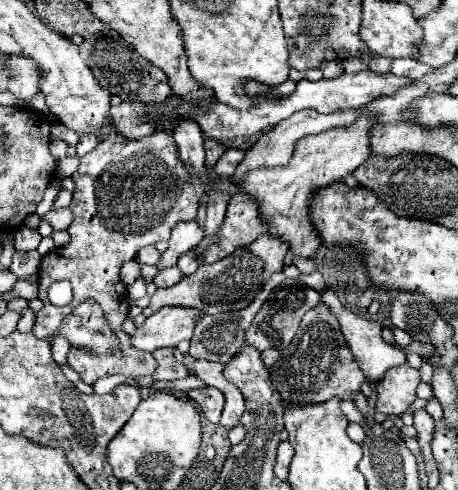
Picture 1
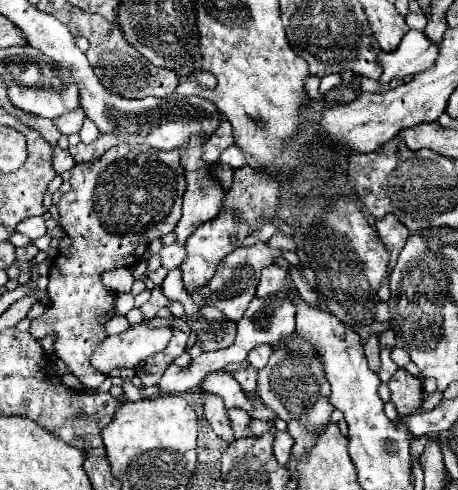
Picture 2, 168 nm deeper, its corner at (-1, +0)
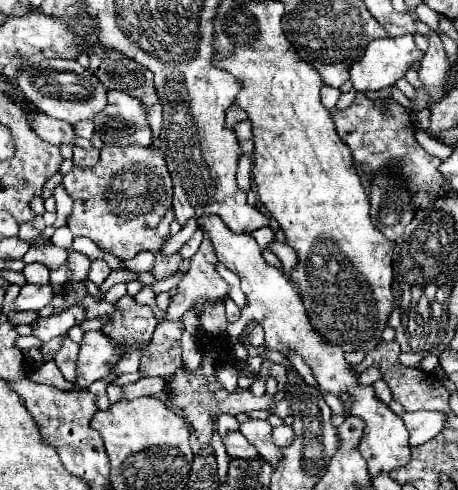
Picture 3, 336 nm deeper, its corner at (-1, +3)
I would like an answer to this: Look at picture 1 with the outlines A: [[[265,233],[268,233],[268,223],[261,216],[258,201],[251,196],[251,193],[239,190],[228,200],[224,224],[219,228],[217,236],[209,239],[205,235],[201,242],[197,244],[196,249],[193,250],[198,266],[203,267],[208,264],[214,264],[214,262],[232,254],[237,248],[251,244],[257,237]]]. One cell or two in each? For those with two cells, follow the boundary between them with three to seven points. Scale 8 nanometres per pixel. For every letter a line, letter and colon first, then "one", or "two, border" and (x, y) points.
A: one

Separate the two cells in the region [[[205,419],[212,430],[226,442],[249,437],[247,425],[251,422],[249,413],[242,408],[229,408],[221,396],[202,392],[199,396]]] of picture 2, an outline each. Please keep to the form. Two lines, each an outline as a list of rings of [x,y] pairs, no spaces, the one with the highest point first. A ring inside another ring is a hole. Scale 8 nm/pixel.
[[[202,392],[199,396],[201,407],[205,419],[208,421],[212,430],[226,442],[233,442],[234,435],[231,430],[230,422],[227,415],[227,407],[221,396],[216,394]]]
[[[229,408],[227,409],[227,415],[234,439],[245,439],[245,437],[250,436],[247,431],[247,425],[251,422],[251,418],[246,410],[242,408]]]

